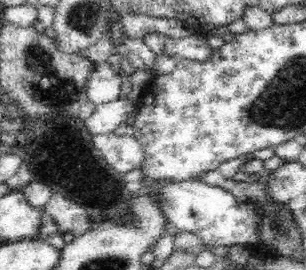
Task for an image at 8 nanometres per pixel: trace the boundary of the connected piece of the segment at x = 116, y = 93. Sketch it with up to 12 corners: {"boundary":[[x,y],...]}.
{"boundary":[[107,61],[95,64],[87,98],[95,105],[121,96],[123,76]]}

